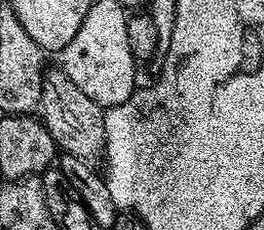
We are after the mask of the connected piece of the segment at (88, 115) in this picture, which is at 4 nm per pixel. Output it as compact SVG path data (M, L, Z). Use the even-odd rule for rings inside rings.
M59 67L46 68L43 75L39 119L47 127L51 139L61 153L70 153L93 163L105 152L105 114L102 106L96 105Z

